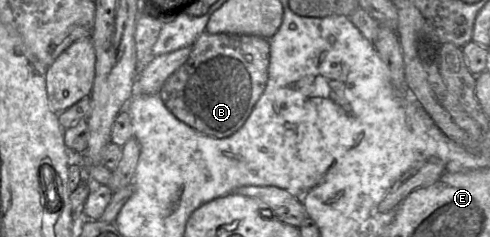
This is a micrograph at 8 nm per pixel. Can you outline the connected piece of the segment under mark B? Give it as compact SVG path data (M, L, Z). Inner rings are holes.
M199 35L187 61L171 74L159 91L169 111L194 130L225 138L242 127L263 94L270 63L269 40L252 35Z

